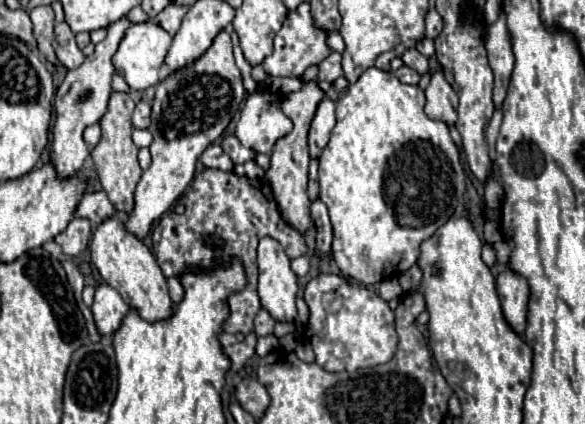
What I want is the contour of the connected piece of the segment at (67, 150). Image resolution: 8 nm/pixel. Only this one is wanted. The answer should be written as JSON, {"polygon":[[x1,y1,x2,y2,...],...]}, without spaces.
{"polygon":[[126,18,114,22,108,26,108,36,100,44,96,44,96,50,92,56,86,56,84,64,76,70,68,70,66,78,56,90,54,96,54,110,56,110,56,120,52,126,52,142,50,142,50,162,54,164,56,172,62,178,70,178,80,172,88,152,88,146,82,138,84,128,100,122,100,118,106,114,108,108,108,98,112,94,112,76,114,76,114,66,112,66,112,56,118,50,118,44,122,40,124,30,130,26]]}

